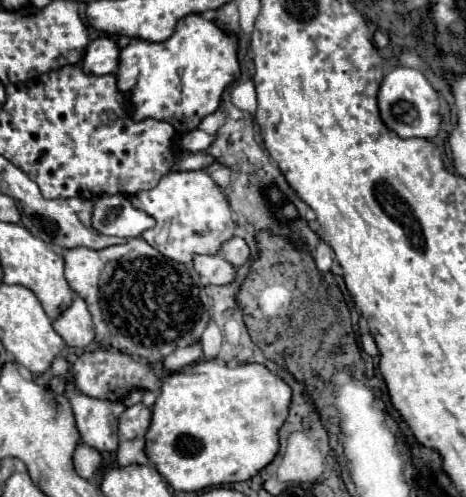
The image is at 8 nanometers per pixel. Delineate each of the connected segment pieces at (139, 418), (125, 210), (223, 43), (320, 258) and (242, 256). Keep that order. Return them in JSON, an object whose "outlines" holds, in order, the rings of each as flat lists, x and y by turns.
{"outlines":[[[133,404,129,406,119,420,119,450,117,450,117,462,121,468,131,464,147,464,147,452,145,452,145,434,151,426,151,408,145,404]],[[103,194,95,200,93,228,99,234,133,238,155,226,155,218,137,210,125,194]],[[189,14,181,18,175,28,175,34,165,42,149,42,141,38,131,40,131,44,121,50,117,70,119,90,127,94,127,108,131,112,131,118,165,120,171,122,177,132,195,130,207,114,213,114,219,108,225,88,239,80,241,68,237,50,239,50,237,34,225,32,215,20,207,20,201,14]],[[319,242,313,258,315,258,315,264,317,264,317,268,319,268,321,272,329,272,331,262,333,262,333,250,329,248,329,244]],[[233,236,229,242,223,244,221,248,221,254,227,262,231,262,233,266,243,266,247,260,249,260,249,246,243,238,239,236]]]}

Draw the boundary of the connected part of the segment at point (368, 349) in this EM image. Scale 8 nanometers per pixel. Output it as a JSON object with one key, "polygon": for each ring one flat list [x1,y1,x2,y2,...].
{"polygon":[[363,328,359,330,359,335,361,337,362,349,371,357,377,356,378,349,374,339,370,337,369,332]]}

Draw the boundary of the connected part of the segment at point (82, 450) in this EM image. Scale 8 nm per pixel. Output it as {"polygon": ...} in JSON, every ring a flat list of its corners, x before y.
{"polygon":[[79,444,73,454,73,462,75,462,77,474,91,480,99,472,99,468,103,466,103,456,99,450,95,450,87,444]]}

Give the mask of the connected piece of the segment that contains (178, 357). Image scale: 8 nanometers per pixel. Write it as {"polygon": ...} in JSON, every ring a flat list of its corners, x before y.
{"polygon":[[195,340,195,342,191,342,191,344,185,346,185,348,175,348,175,350,165,358,165,368,167,368,167,370,179,370,179,368,183,368,183,366,187,366,187,364,197,362,201,356,203,356,201,342]]}

